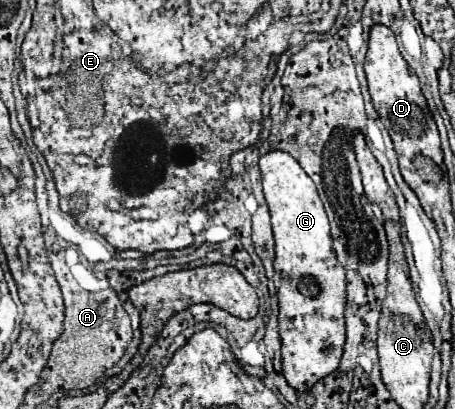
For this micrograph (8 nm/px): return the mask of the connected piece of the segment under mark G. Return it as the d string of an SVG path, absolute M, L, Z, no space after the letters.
M274 150L260 156L260 170L276 238L274 270L282 278L278 288L282 374L292 388L306 392L334 372L342 358L346 340L346 272L332 250L330 224L318 190L296 158Z

